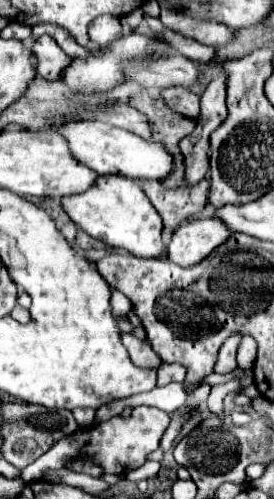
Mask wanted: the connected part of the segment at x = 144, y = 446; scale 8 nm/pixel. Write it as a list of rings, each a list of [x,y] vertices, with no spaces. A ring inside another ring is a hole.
[[[141,405],[141,407],[135,407],[129,417],[119,415],[109,421],[103,421],[103,423],[93,423],[89,427],[81,427],[73,435],[63,437],[43,457],[39,457],[35,463],[31,463],[27,469],[23,469],[21,479],[25,483],[39,481],[45,475],[45,471],[63,469],[67,465],[67,461],[73,461],[73,459],[91,459],[91,461],[99,463],[99,467],[103,467],[103,473],[121,475],[123,471],[137,469],[145,463],[147,455],[159,447],[159,441],[165,435],[169,421],[171,421],[171,417],[165,411]]]

